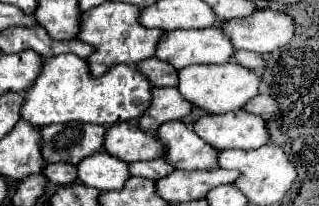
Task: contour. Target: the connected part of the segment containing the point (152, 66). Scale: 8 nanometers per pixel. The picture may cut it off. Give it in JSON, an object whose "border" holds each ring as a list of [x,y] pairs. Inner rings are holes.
{"border":[[[157,58],[141,60],[135,68],[153,84],[153,86],[177,86],[177,70],[171,64],[163,64]]]}

